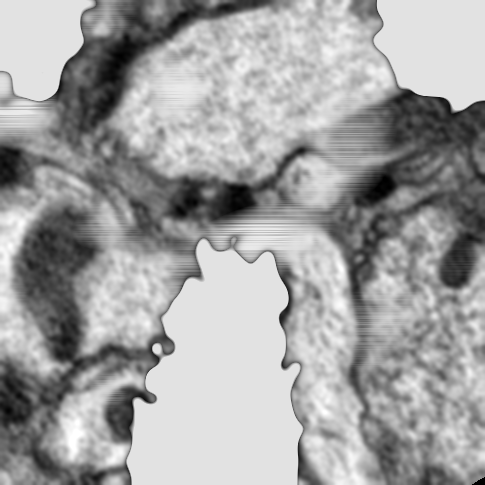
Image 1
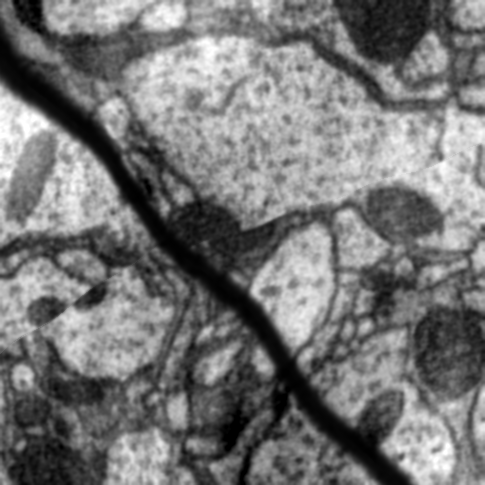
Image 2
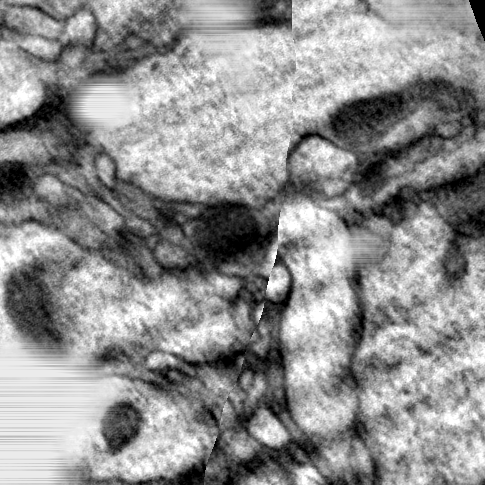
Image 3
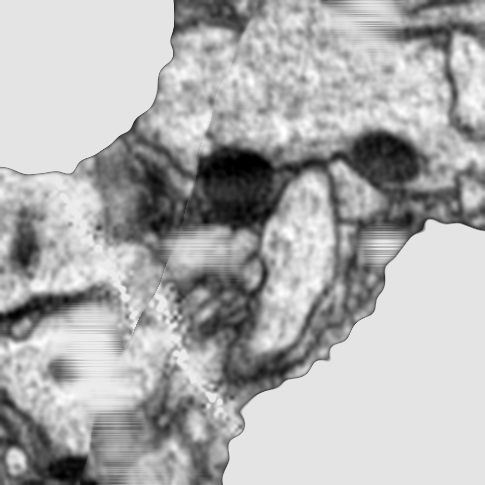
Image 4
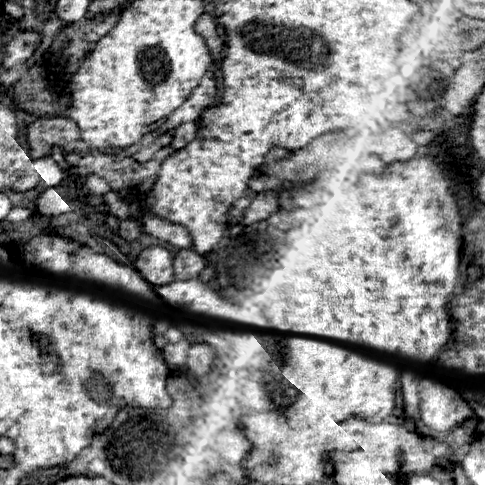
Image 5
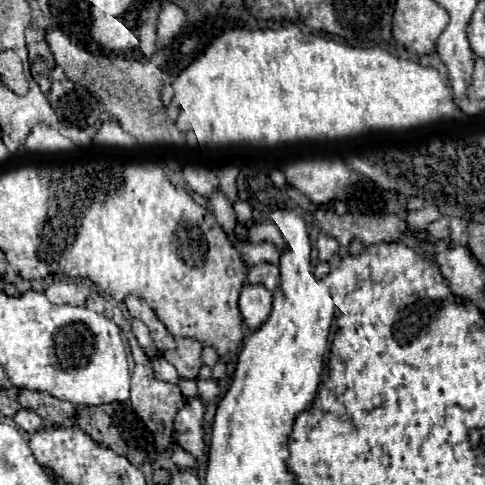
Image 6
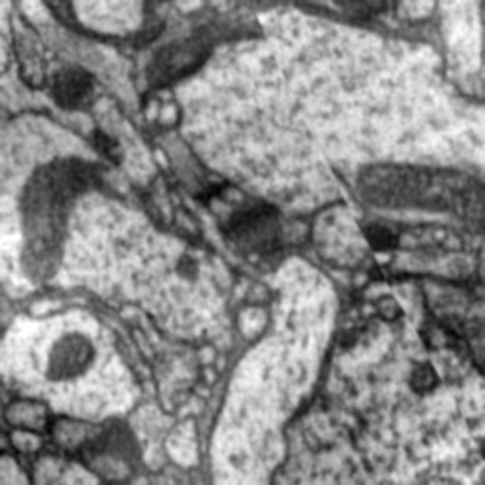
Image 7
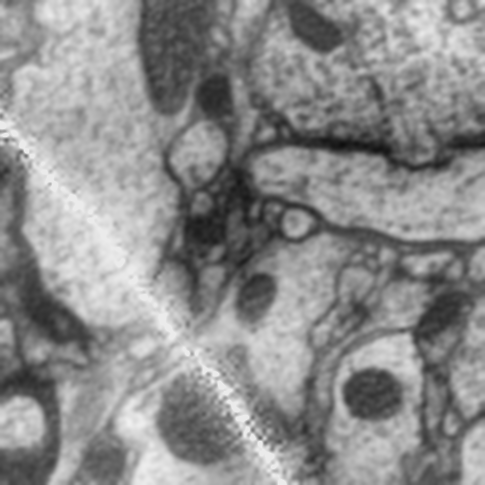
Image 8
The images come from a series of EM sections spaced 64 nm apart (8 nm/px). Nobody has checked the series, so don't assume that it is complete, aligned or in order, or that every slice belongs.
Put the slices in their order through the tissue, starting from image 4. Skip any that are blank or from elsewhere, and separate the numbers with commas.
4, 2, 5, 3, 7, 1, 6, 8

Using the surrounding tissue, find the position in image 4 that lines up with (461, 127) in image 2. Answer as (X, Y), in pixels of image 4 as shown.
(467, 47)

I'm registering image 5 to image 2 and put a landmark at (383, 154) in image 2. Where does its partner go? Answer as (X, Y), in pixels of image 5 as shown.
(346, 368)

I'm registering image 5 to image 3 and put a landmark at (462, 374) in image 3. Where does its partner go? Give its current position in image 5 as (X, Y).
(9, 336)

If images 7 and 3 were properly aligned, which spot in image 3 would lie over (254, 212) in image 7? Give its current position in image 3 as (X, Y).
(225, 216)

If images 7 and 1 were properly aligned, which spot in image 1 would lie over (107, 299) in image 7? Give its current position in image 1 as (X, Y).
(134, 344)

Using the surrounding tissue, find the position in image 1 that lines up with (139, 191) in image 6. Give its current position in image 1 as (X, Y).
(127, 262)

